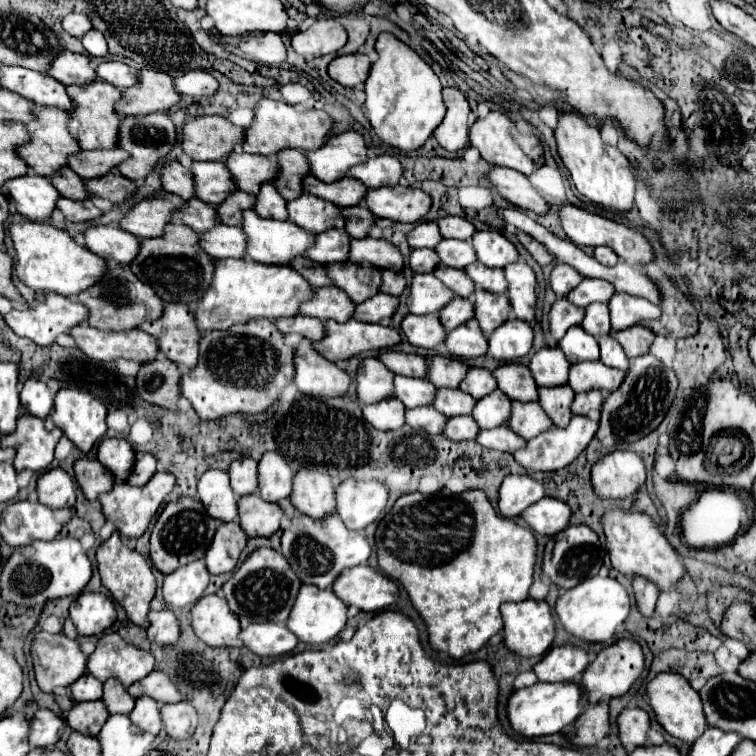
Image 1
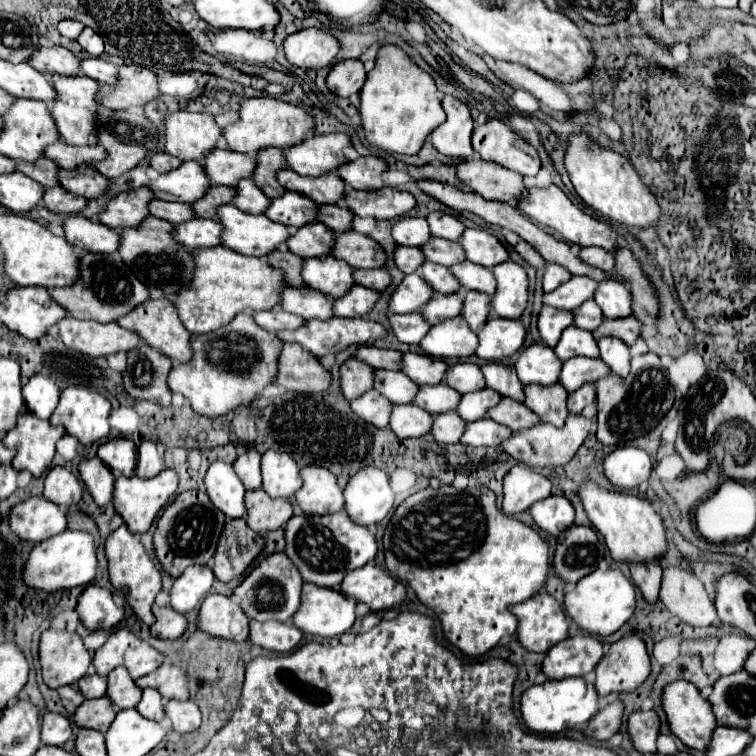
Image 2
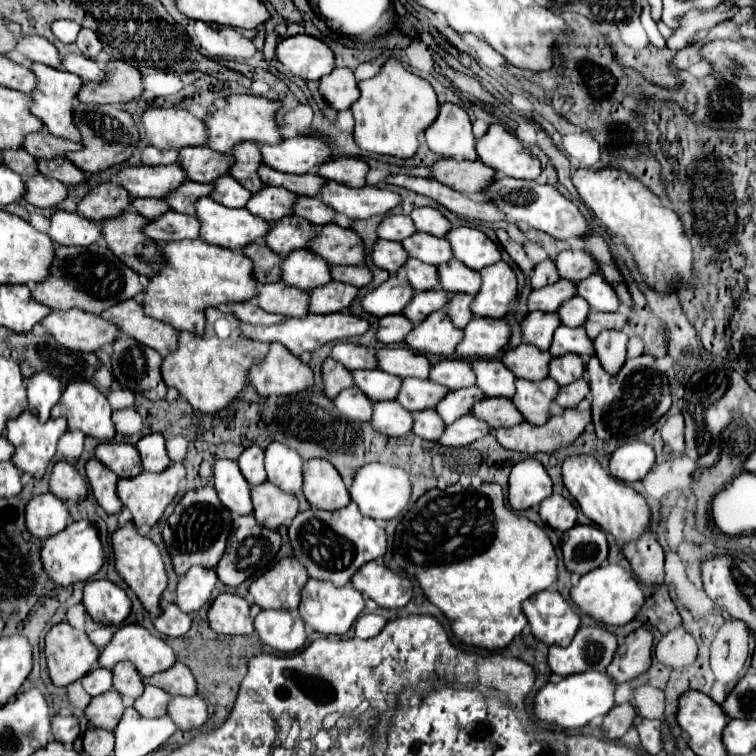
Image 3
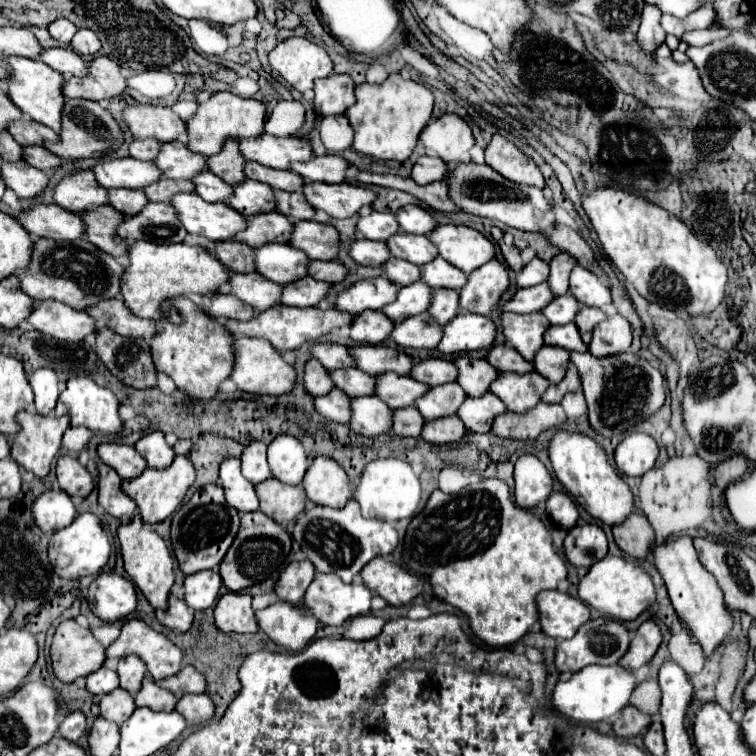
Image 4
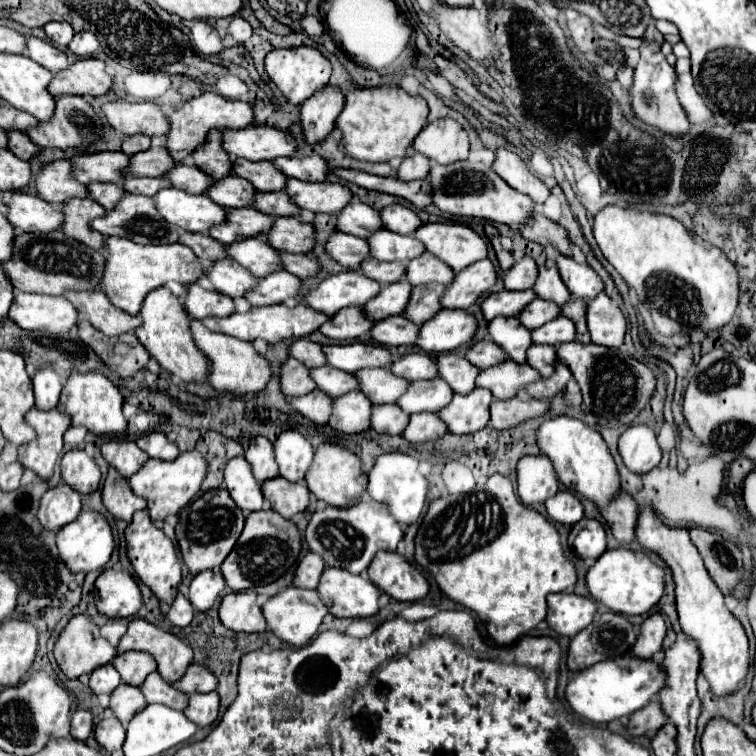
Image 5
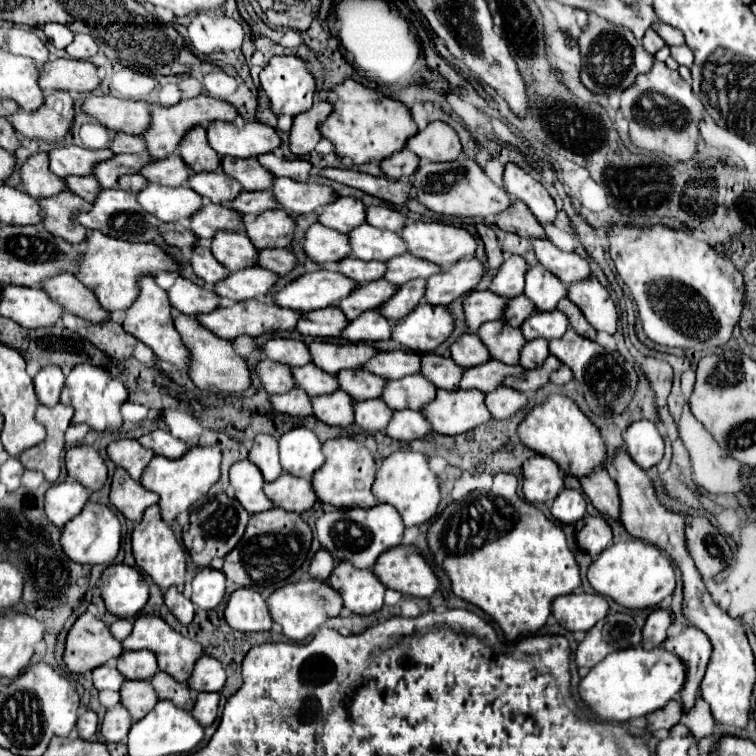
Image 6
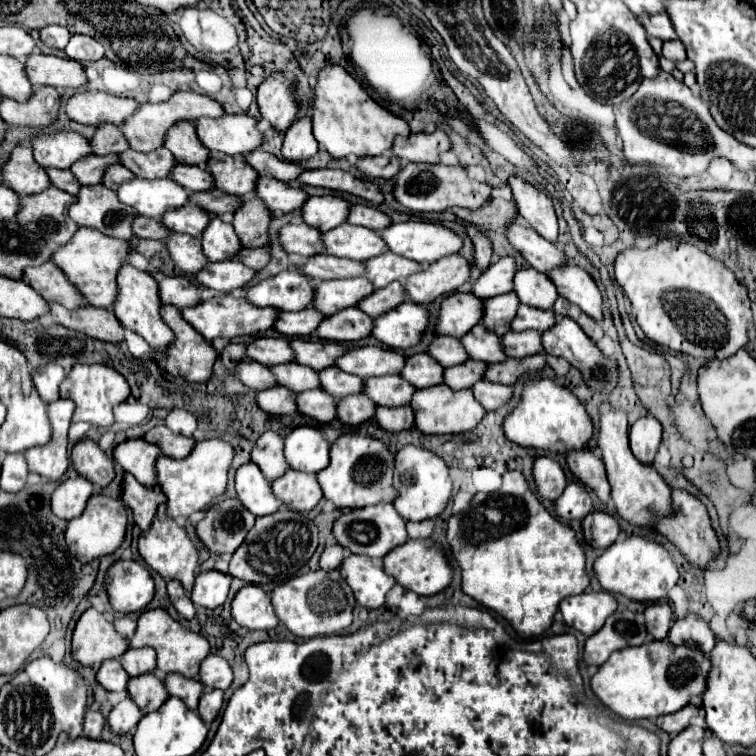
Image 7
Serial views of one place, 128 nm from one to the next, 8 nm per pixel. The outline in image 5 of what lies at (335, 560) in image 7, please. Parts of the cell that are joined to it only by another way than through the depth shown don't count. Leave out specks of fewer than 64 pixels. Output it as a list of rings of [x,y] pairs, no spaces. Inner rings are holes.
[[[308,552],[308,554],[300,560],[300,564],[298,564],[298,568],[296,568],[296,572],[294,572],[292,584],[298,586],[298,588],[316,588],[320,576],[322,576],[322,572],[324,572],[324,568],[326,568],[324,560],[320,560],[320,556]]]

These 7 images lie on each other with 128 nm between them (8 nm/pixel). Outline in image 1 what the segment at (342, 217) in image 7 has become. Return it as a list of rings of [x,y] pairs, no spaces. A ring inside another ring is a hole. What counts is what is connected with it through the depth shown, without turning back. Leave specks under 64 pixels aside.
[[[436,222],[416,224],[414,230],[408,234],[408,244],[412,248],[436,248],[440,240],[442,240],[442,234]]]

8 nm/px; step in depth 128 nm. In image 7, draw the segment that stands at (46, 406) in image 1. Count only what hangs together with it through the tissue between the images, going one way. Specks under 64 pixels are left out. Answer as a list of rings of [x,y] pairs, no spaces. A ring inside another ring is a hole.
[[[50,362],[50,364],[42,366],[42,368],[36,368],[32,372],[32,378],[34,378],[34,386],[36,386],[40,398],[46,404],[50,404],[50,402],[54,402],[54,400],[60,398],[58,396],[58,386],[66,378],[66,372],[62,370],[62,366]]]

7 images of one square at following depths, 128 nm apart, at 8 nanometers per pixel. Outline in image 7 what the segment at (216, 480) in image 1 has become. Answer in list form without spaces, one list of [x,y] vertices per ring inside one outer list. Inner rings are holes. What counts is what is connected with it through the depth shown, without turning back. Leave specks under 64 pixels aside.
[[[254,462],[242,464],[236,470],[236,492],[238,492],[238,500],[254,516],[266,516],[282,506],[280,500],[272,496],[270,482],[264,478],[264,474]]]

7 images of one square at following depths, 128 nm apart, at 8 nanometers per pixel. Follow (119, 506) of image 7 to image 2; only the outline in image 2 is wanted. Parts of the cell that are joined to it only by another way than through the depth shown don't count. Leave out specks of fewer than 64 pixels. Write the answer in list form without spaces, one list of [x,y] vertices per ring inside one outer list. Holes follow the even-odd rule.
[[[64,530],[44,542],[38,542],[26,564],[24,564],[24,582],[34,590],[58,592],[76,586],[88,586],[96,574],[96,548],[94,540],[88,532],[72,532]]]

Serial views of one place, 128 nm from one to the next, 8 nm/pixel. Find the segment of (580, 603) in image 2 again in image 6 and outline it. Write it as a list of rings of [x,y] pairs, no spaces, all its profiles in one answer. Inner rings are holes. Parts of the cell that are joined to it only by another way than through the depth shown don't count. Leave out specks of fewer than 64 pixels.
[[[630,540],[608,546],[588,568],[590,586],[606,598],[628,610],[644,610],[658,606],[666,596],[674,592],[676,578],[670,560],[652,544],[642,540]]]

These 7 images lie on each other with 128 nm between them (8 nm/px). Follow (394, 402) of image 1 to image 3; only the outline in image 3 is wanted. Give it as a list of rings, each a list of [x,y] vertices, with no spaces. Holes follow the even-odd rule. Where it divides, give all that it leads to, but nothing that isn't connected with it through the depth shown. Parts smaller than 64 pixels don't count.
[[[348,388],[346,392],[340,392],[332,402],[344,416],[352,420],[366,422],[372,418],[372,400],[368,400],[368,396],[358,388]]]

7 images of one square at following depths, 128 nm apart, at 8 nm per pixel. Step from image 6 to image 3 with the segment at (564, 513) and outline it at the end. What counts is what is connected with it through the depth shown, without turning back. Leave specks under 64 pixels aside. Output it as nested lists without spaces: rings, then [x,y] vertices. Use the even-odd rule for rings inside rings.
[[[552,494],[548,496],[548,500],[540,502],[540,518],[548,528],[566,532],[576,524],[576,508],[568,498]]]

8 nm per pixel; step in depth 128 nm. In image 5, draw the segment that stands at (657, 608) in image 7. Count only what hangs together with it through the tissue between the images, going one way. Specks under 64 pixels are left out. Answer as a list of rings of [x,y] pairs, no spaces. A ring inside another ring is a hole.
[[[652,614],[650,618],[644,620],[644,624],[640,628],[640,636],[632,648],[632,656],[640,658],[640,660],[652,658],[652,654],[662,648],[664,636],[666,636],[664,618],[660,614]]]

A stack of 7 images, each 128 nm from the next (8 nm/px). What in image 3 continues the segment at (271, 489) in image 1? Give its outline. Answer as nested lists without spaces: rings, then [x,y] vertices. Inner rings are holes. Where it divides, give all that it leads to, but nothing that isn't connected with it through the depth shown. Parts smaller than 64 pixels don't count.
[[[272,442],[266,448],[266,476],[276,488],[296,494],[302,488],[302,458],[296,450]]]

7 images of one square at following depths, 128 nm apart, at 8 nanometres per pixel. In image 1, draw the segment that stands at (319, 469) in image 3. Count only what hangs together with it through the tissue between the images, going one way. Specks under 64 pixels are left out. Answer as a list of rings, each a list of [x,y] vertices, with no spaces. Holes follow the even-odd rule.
[[[308,468],[294,476],[290,500],[298,512],[310,516],[312,520],[320,520],[336,510],[336,496],[330,476]]]

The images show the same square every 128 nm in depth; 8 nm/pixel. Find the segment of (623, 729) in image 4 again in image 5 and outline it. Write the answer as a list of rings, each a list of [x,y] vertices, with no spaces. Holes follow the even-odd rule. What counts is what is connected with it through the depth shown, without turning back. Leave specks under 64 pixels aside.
[[[650,702],[646,704],[644,708],[636,710],[628,724],[626,724],[626,730],[632,734],[632,736],[642,736],[642,734],[656,734],[658,728],[662,728],[662,724],[666,722],[668,718],[664,718],[664,712],[660,708],[660,702]]]

